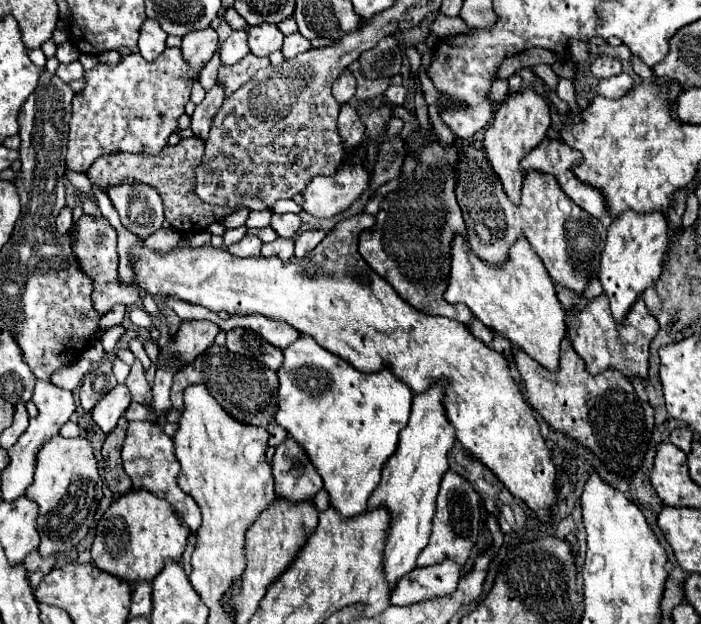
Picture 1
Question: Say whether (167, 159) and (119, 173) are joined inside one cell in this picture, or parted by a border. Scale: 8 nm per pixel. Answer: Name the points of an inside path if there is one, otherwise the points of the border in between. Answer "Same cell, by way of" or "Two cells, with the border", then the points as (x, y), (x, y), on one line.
Same cell, by way of (146, 166), (131, 171)

